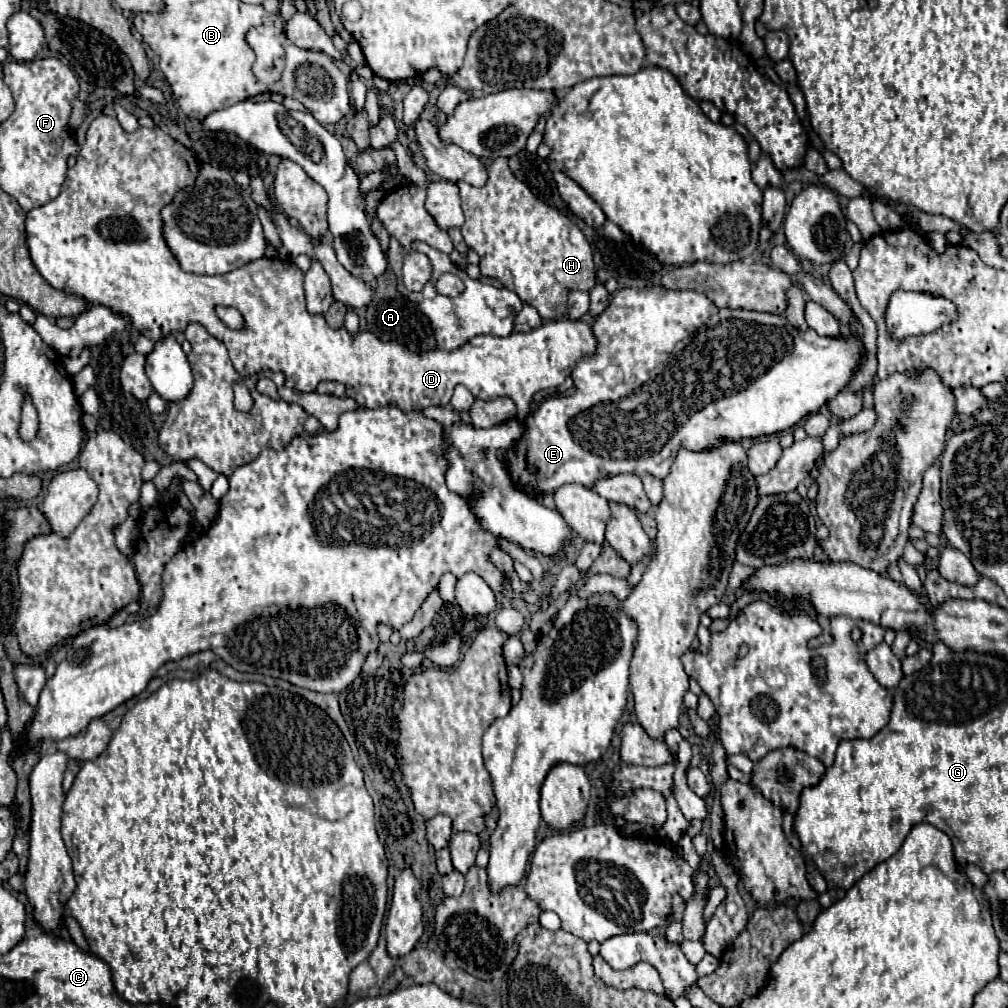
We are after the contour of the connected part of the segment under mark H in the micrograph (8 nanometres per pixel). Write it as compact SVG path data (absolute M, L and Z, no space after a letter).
M500 158L488 164L488 184L482 188L470 186L464 182L464 200L462 210L466 222L462 226L462 236L466 244L480 256L482 276L496 278L504 288L516 292L522 302L534 306L544 320L560 320L566 316L566 300L572 290L590 290L594 286L594 258L590 242L578 224L568 218L558 208L548 206L538 200L532 190L520 182L508 168L508 160Z

